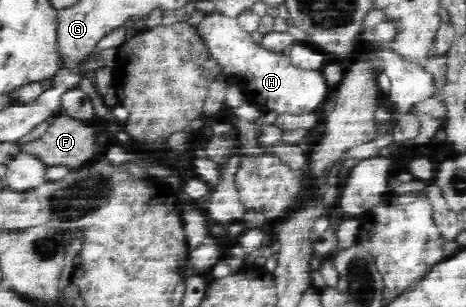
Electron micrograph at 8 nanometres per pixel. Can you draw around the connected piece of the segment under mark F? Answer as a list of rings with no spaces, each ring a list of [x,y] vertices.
[[[62,113],[50,120],[50,126],[43,136],[19,146],[19,152],[37,158],[46,168],[65,166],[68,170],[74,171],[97,159],[94,155],[97,149],[95,142],[96,135],[92,123],[83,122]]]

